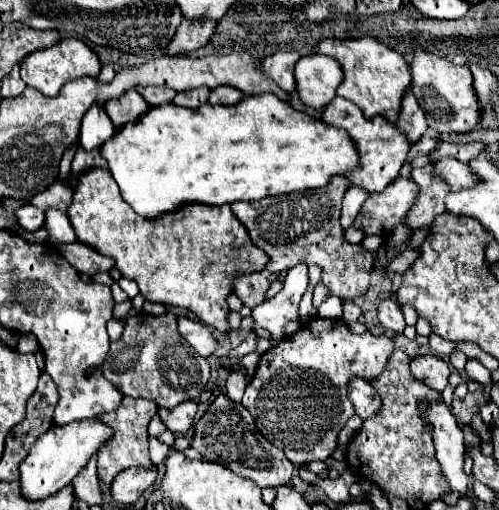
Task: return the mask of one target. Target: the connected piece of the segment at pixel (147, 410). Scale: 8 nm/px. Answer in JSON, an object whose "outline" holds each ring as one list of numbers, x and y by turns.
{"outline":[[125,396,121,406,103,418,103,422,107,422,115,434,113,434,113,440,105,448,101,448,101,452,97,454,97,474,101,482,111,484,119,472,131,466,151,466,149,450,147,450,147,444,149,444,147,426,155,414,157,414,157,404,153,404,153,400,143,400,143,398,135,400]]}

